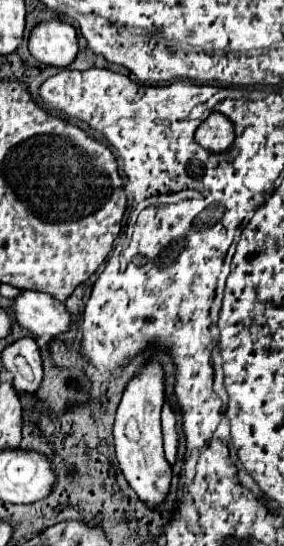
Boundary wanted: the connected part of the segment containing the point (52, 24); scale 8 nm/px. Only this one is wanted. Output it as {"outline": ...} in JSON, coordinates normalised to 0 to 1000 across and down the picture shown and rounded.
{"outline":[[[204,35],[148,38],[106,57],[99,93],[162,119],[239,123],[275,97],[268,53]]]}

